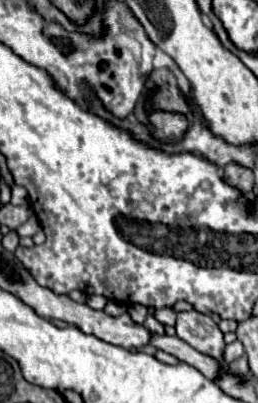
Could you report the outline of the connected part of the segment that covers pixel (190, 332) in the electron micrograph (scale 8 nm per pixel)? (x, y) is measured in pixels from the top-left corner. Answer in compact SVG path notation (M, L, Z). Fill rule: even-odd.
M177 313L175 325L177 337L195 347L203 355L215 355L215 359L223 359L223 333L217 323L203 313Z

